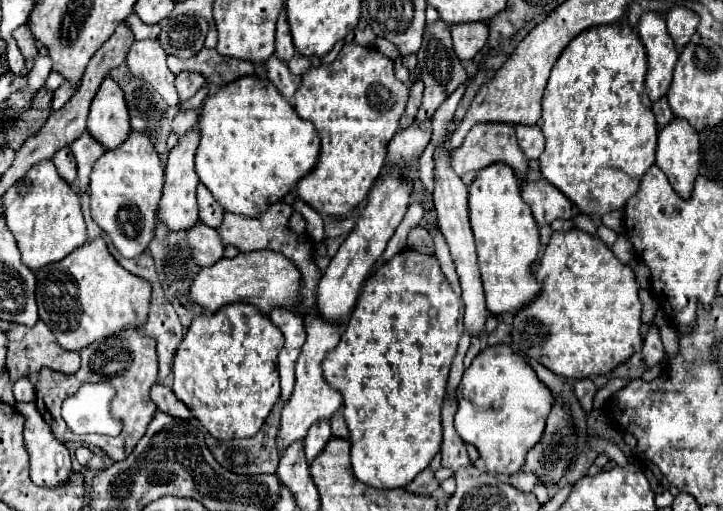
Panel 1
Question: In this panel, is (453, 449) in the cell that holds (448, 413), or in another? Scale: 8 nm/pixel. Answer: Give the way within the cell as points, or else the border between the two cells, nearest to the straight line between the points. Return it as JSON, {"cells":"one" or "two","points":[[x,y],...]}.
{"cells":"one","points":[[448,432]]}

